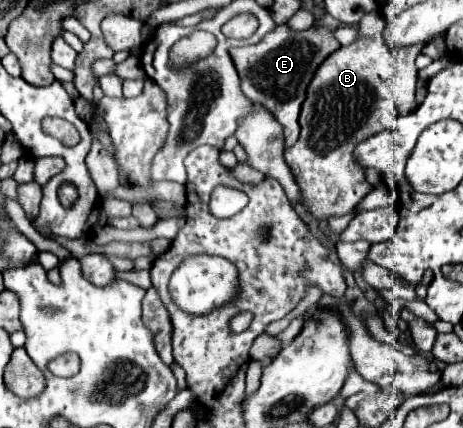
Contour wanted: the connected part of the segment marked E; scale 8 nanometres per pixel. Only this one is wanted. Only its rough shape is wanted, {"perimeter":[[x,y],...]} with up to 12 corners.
{"perimeter":[[277,25],[229,55],[241,91],[281,123],[285,149],[315,69],[341,45]]}

